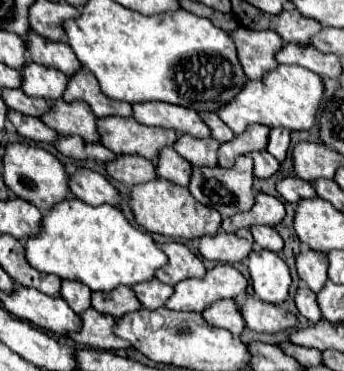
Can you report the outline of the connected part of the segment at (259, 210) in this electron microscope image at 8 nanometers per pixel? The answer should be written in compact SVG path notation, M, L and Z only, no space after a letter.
M258 192L256 194L256 204L250 212L242 212L242 214L236 214L232 218L224 218L224 224L222 224L222 230L232 234L240 228L252 228L252 226L276 226L282 222L286 210L284 210L284 204L274 198L274 196L268 196L268 194L262 194Z

